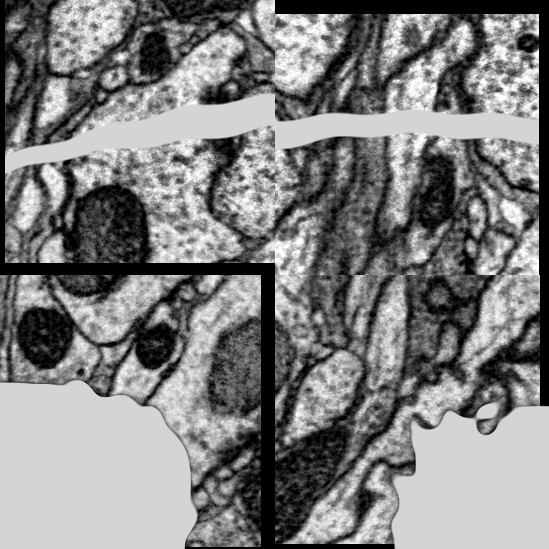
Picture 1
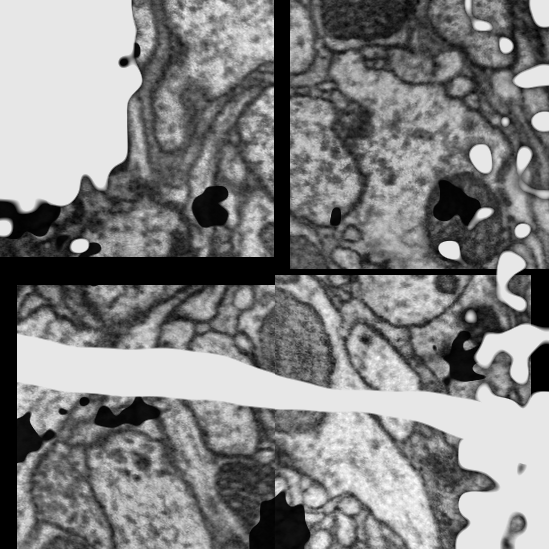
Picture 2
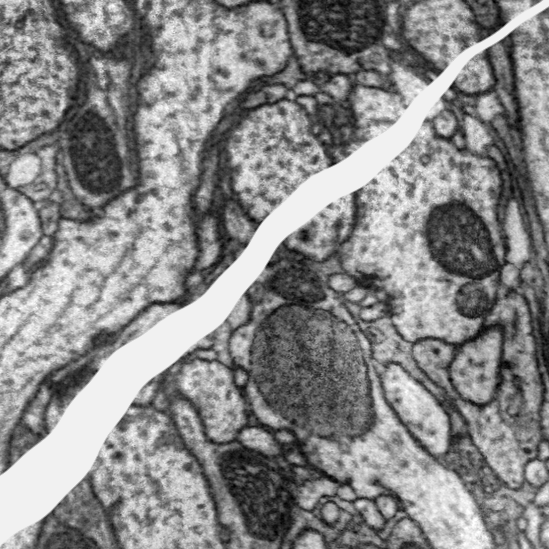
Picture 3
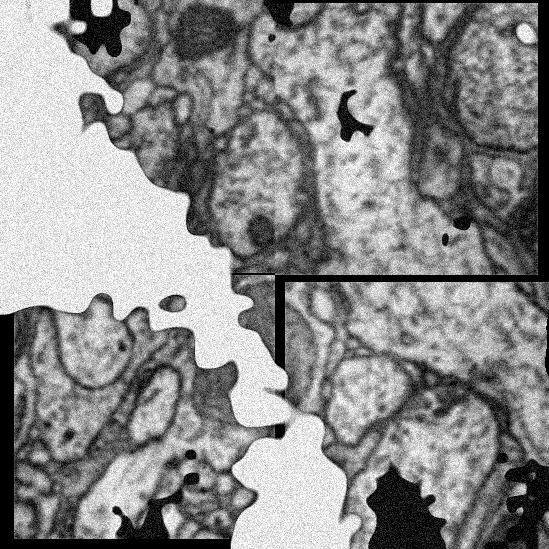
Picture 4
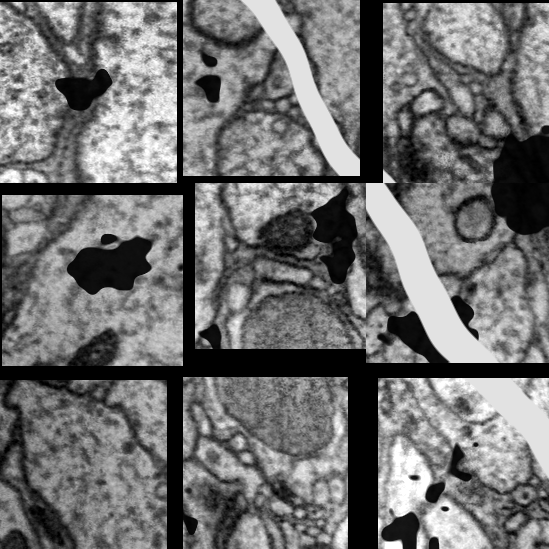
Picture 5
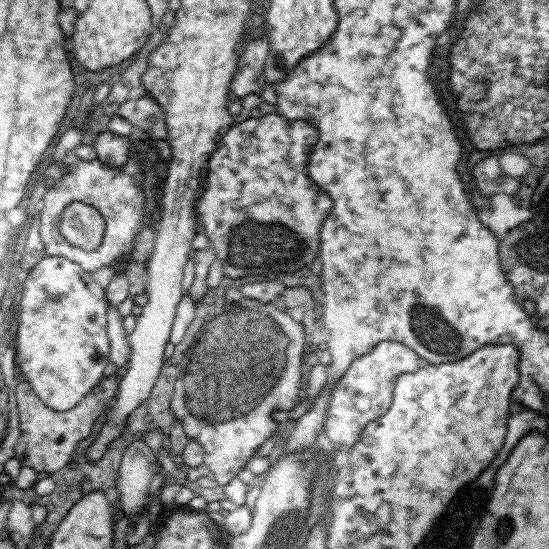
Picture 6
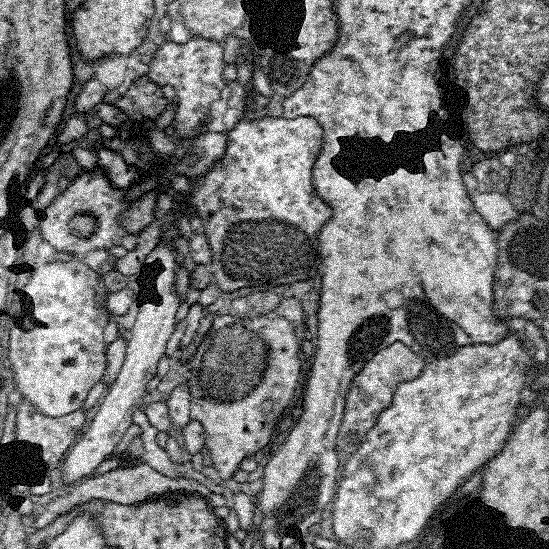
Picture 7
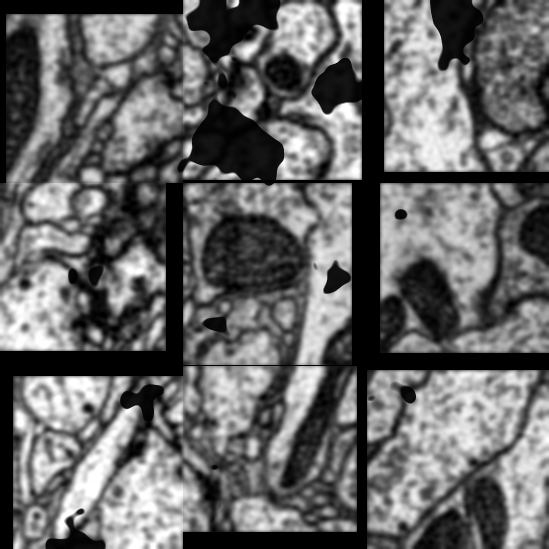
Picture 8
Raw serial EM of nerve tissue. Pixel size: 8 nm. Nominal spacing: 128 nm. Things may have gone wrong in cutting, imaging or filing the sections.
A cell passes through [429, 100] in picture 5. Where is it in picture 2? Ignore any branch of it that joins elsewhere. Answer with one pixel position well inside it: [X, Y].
[377, 53]

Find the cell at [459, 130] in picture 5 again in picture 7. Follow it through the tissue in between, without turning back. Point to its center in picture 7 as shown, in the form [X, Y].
[121, 176]

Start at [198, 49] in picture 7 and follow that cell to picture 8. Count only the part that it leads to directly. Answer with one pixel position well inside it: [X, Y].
[196, 70]

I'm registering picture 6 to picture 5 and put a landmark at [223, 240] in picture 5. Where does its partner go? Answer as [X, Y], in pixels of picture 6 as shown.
[323, 248]

